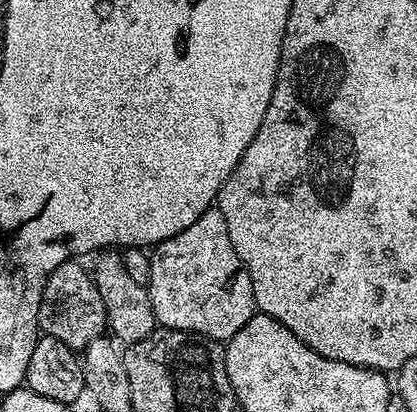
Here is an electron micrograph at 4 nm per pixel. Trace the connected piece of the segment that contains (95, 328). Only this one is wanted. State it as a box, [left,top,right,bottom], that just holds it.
[39,261,107,352]

